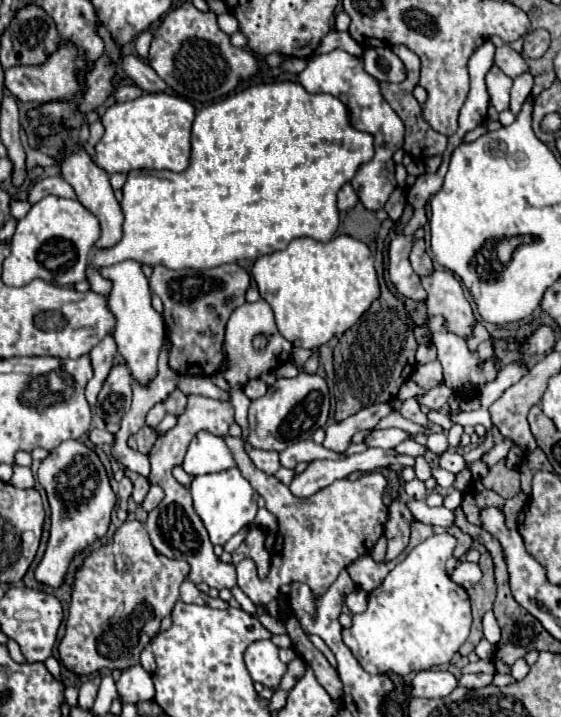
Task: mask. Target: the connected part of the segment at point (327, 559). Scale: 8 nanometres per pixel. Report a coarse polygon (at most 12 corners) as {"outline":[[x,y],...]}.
{"outline":[[226,437],[278,519],[268,577],[246,558],[238,587],[258,609],[280,587],[316,597],[384,533],[380,471],[294,497]]}

